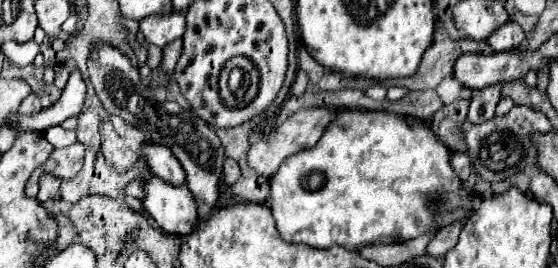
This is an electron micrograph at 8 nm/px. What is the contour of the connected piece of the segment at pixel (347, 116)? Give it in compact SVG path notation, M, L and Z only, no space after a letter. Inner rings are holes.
M346 109L326 127L312 149L302 149L280 165L270 183L268 205L280 235L292 243L304 243L314 249L330 249L332 245L362 249L364 245L402 243L428 231L444 229L468 213L472 193L462 189L450 157L450 149L424 121L420 123L390 111Z

